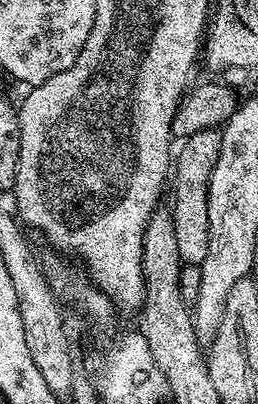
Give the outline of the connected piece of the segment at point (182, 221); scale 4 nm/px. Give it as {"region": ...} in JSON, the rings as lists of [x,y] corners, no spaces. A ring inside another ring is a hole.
{"region":[[[206,128],[194,132],[182,141],[183,149],[178,149],[173,160],[173,184],[175,180],[175,233],[177,234],[177,250],[179,259],[184,265],[198,266],[203,263],[205,254],[209,254],[209,202],[207,187],[213,174],[213,166],[221,154],[223,133],[219,128]]]}

